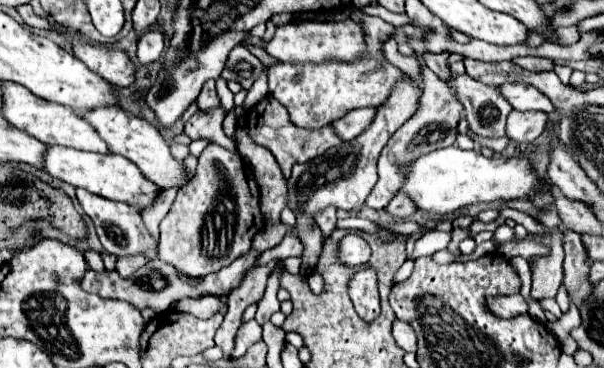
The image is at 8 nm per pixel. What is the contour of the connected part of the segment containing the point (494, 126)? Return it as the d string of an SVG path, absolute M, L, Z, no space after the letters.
M468 75L452 77L448 85L464 105L466 121L472 133L482 137L504 135L506 117L512 111L512 105L504 99L504 95L496 87L484 85Z

